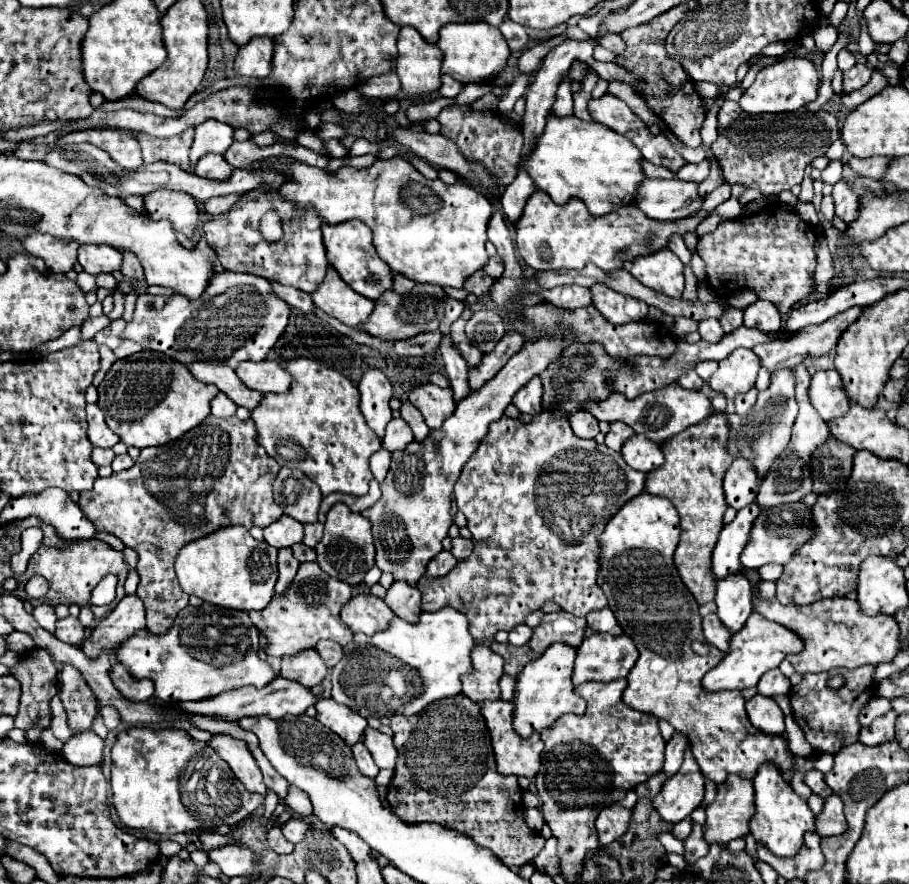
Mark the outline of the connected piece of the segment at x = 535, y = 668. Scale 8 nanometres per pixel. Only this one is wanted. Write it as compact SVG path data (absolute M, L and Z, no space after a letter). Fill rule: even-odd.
M555 643L543 657L531 661L517 677L515 685L515 731L523 737L529 737L533 731L541 731L545 727L551 727L561 715L585 713L585 701L573 691L571 675L573 675L573 663L575 663L575 647Z

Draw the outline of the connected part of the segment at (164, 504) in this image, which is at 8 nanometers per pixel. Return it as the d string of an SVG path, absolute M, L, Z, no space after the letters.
M209 415L201 425L179 437L179 441L171 441L161 447L145 449L145 479L143 469L135 463L131 469L113 473L111 477L99 477L95 487L87 493L81 493L79 509L99 531L113 533L127 547L139 553L137 571L141 575L141 583L137 587L137 595L145 603L147 611L147 629L151 633L165 633L173 619L181 609L187 607L189 595L179 589L175 577L175 557L177 553L191 541L207 537L223 527L241 525L245 529L251 527L267 527L279 519L281 509L273 501L273 481L279 473L279 463L267 455L267 451L257 443L255 425L251 419L239 421L237 417L213 417Z

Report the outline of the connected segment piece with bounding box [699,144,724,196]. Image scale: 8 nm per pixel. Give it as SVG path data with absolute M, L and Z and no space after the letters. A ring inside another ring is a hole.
M702 144L699 148L705 150L706 159L710 164L710 173L709 177L699 184L699 193L700 195L708 195L713 190L715 190L719 185L724 182L723 173L721 171L721 166L719 162L713 156L713 153L710 148L703 146Z

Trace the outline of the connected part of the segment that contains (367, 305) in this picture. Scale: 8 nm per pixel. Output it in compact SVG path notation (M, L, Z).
M331 265L327 267L323 283L315 289L315 293L311 293L311 297L321 311L349 327L359 327L359 321L367 321L375 307L373 301L355 293Z

